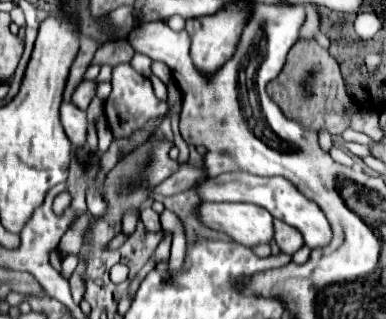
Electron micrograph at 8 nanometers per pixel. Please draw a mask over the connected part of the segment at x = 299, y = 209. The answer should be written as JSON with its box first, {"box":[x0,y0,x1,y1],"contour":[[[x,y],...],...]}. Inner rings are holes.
{"box":[200,172,332,248],"contour":[[[228,172],[226,176],[218,176],[218,180],[206,180],[200,186],[200,194],[206,202],[250,202],[266,208],[274,218],[284,220],[286,224],[298,228],[304,236],[304,244],[308,248],[322,248],[332,242],[332,226],[328,218],[324,216],[322,208],[302,196],[298,188],[282,178],[282,176],[250,176],[250,174],[240,174],[240,172]]]}

